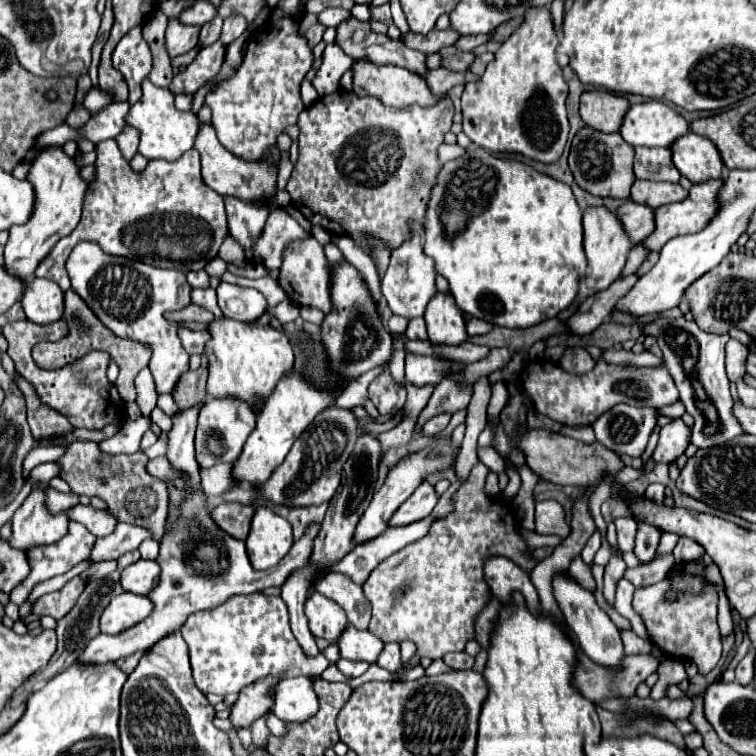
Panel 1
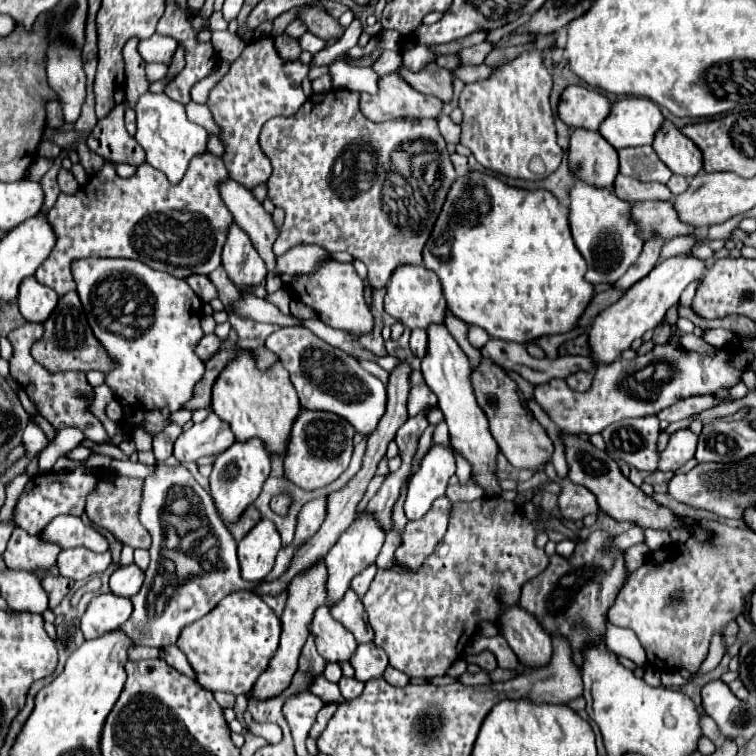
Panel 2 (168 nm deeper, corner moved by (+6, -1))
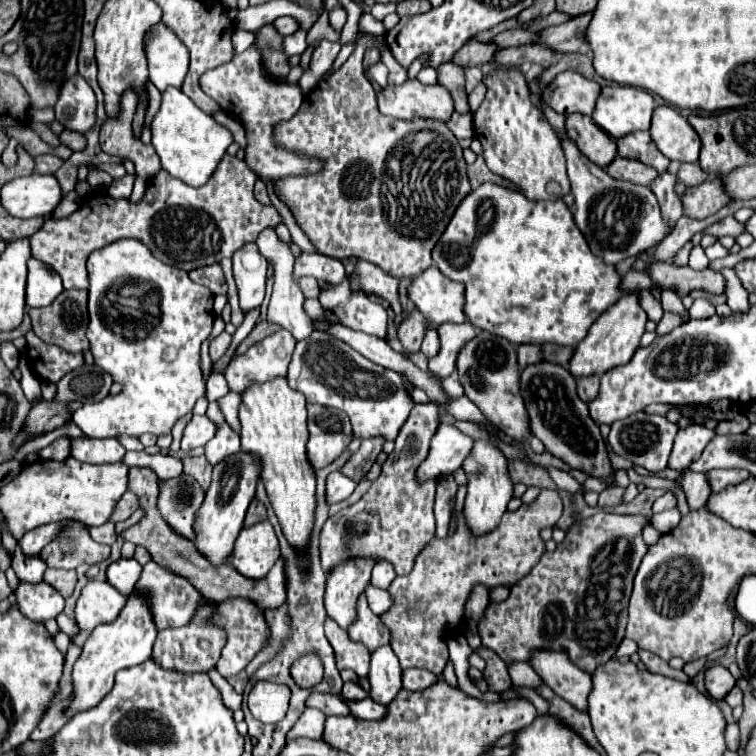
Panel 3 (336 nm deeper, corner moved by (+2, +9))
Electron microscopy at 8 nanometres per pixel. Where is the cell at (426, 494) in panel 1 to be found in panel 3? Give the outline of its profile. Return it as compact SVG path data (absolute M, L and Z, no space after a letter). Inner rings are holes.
M441 424L431 440L427 458L417 468L417 482L437 480L443 474L451 474L461 468L467 452L471 452L473 438L459 432L453 424Z

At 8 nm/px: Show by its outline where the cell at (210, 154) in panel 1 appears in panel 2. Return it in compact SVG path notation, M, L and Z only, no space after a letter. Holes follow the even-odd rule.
M235 180L223 182L219 188L225 206L233 212L235 222L245 230L245 234L251 238L255 250L263 258L267 272L281 276L279 270L275 270L275 254L271 250L273 242L277 240L277 228L273 224L273 218L263 210L263 204L255 200L251 190L239 186Z

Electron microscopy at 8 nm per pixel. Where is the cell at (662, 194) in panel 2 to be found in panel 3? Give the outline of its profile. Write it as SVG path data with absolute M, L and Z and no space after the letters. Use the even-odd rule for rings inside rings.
M617 156L609 168L607 174L617 178L617 180L627 180L631 184L641 184L641 186L651 186L653 180L659 176L659 172L655 172L655 168L639 164L637 160L627 160Z

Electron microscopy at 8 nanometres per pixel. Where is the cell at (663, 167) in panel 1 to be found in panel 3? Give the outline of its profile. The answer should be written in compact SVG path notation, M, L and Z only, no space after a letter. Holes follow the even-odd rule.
M635 132L629 136L623 136L617 140L617 154L621 158L639 160L647 166L653 166L659 174L665 174L669 170L669 160L655 148L649 132Z

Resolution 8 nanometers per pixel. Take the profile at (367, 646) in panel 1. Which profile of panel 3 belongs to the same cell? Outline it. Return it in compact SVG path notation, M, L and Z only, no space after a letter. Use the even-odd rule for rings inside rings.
M389 644L371 652L369 684L369 696L379 704L389 704L397 696L397 690L401 688L401 666Z

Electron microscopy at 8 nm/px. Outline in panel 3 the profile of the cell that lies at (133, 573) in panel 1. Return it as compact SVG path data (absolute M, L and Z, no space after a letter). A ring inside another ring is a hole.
M121 558L107 568L107 582L111 582L121 594L131 594L135 582L141 576L141 564L135 558Z

